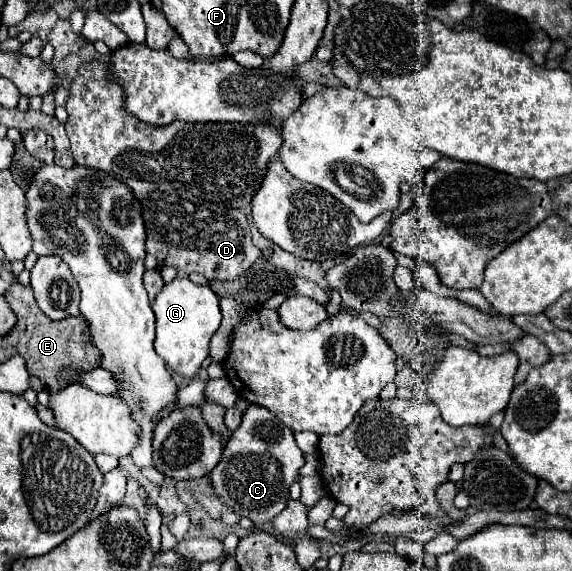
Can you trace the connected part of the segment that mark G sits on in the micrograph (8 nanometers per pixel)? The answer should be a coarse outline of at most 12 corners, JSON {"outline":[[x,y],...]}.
{"outline":[[175,277],[155,295],[155,351],[193,377],[221,323],[207,285]]}

